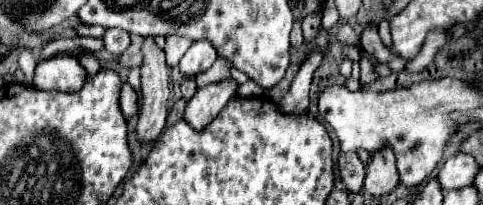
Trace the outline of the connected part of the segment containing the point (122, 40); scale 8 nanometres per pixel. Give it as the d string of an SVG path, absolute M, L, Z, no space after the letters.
M109 28L103 34L103 44L105 44L105 50L119 56L129 46L129 34L125 30L121 30L121 28Z

